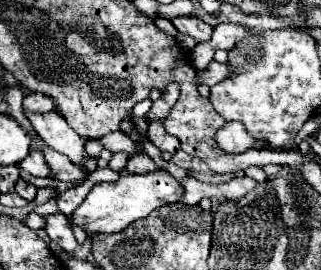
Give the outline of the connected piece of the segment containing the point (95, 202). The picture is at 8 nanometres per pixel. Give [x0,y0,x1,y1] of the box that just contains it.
[70,170,184,234]

